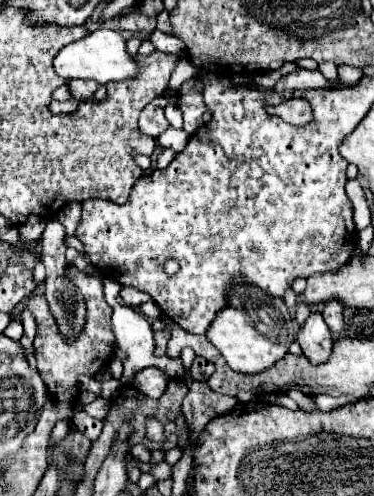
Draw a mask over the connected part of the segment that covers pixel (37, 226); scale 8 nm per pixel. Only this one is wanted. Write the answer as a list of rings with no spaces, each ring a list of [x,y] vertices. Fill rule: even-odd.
[[[30,216],[30,220],[26,220],[26,224],[20,226],[20,238],[22,240],[38,240],[44,232],[46,222],[40,216]]]

